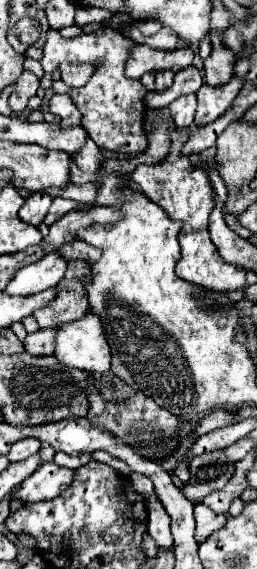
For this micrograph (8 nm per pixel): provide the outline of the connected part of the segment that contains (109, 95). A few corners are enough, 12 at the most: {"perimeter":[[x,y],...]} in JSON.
{"perimeter":[[99,28],[77,38],[47,32],[41,66],[95,62],[67,94],[103,150],[147,150],[145,94],[125,64],[137,42]]}

